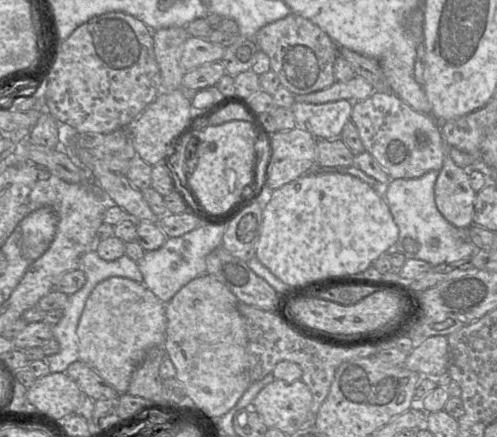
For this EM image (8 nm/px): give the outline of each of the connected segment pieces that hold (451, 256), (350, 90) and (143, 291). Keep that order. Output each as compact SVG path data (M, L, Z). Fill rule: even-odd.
M431 170L418 178L391 180L382 189L382 195L399 229L393 251L400 252L406 259L423 260L432 266L471 257L477 250L481 250L469 240L468 228L453 226L439 212L434 199L434 187L438 175L438 170ZM431 239L437 239L438 245L432 246Z
M356 74L349 81L336 81L326 89L309 94L295 95L295 102L322 104L341 99L358 102L370 97L373 92L374 87L365 78Z
M110 277L90 293L80 321L79 360L89 365L119 395L126 394L135 369L148 351L162 347L166 337L165 304L143 283L124 277Z

